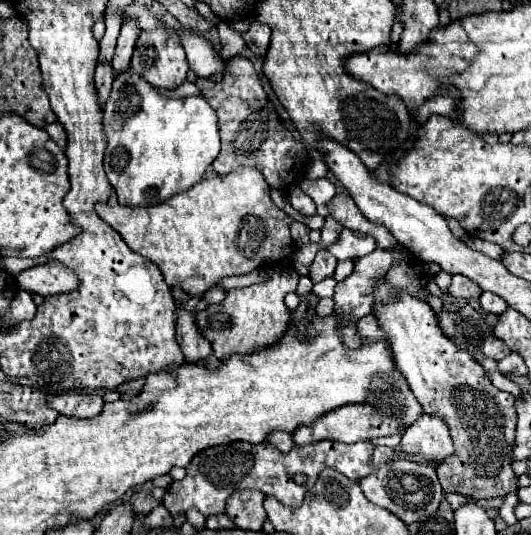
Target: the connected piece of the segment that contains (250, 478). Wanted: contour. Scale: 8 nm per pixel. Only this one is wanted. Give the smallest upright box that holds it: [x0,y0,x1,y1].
[164,441,372,517]

